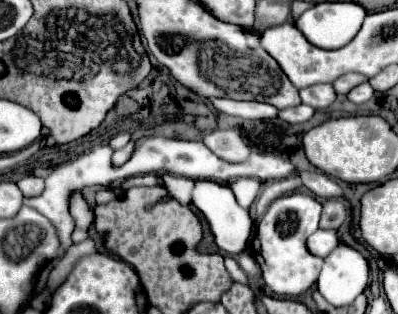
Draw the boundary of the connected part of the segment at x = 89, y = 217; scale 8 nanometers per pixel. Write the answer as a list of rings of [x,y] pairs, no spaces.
[[[75,193],[71,199],[71,215],[73,215],[77,227],[89,229],[89,225],[93,221],[93,211],[89,209],[89,205],[85,203],[85,199],[79,193]]]

